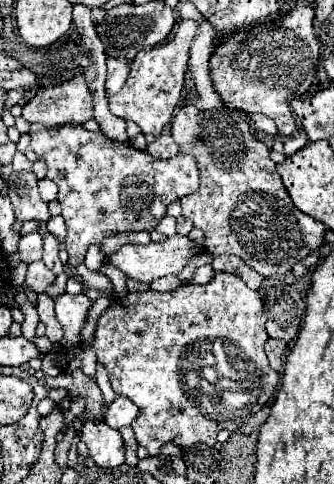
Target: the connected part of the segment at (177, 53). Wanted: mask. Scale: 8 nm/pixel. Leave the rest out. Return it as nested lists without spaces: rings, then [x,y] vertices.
[[[181,19],[177,25],[177,33],[167,45],[157,45],[157,47],[139,51],[139,59],[133,61],[131,77],[127,79],[123,89],[115,95],[107,95],[111,113],[125,121],[135,121],[145,135],[147,133],[155,137],[161,135],[169,127],[173,119],[173,111],[179,105],[179,95],[185,81],[185,71],[187,71],[189,47],[193,43],[195,33],[197,33],[197,23],[189,19]]]

